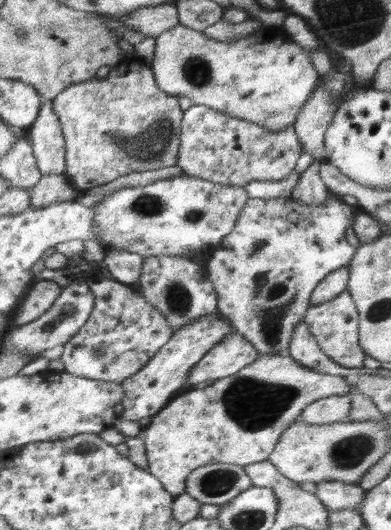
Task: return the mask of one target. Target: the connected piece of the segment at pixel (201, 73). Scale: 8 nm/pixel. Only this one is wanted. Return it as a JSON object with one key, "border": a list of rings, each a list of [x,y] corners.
{"border":[[[178,23],[174,28],[164,31],[160,36],[155,38],[155,48],[156,50],[154,52],[152,70],[155,76],[157,87],[160,88],[160,90],[175,97],[191,98],[194,105],[204,105],[213,108],[214,110],[223,112],[228,116],[233,116],[234,118],[240,118],[242,120],[254,122],[260,126],[263,126],[270,132],[284,130],[289,126],[293,126],[295,120],[297,119],[298,113],[302,108],[302,105],[311,97],[314,89],[320,83],[320,78],[316,72],[316,69],[314,69],[308,51],[305,50],[305,48],[302,46],[299,46],[296,41],[292,40],[281,29],[262,28],[259,31],[254,32],[254,34],[239,39],[216,40],[206,37],[206,35],[204,35],[202,32],[192,30],[191,28]]]}

